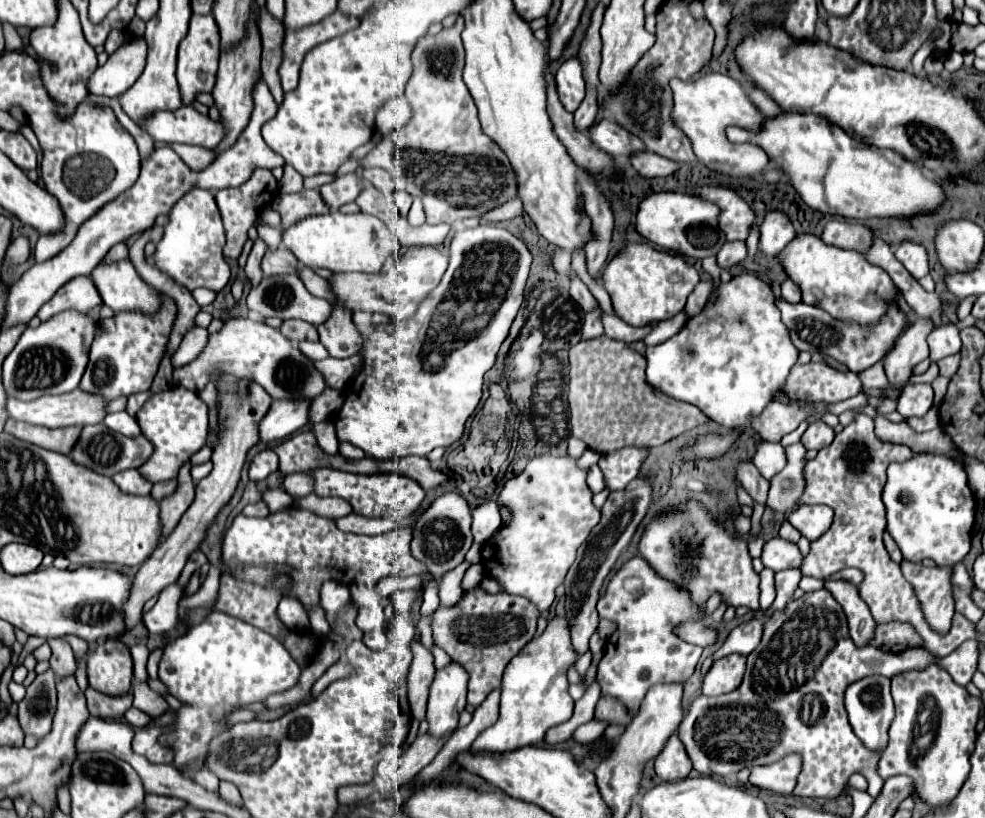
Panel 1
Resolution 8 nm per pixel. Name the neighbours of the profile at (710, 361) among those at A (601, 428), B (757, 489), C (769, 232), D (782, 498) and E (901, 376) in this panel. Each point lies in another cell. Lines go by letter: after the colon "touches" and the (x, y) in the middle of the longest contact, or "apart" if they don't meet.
A: touches (667, 394)
B: touches (758, 471)
C: apart
D: touches (784, 465)
E: apart

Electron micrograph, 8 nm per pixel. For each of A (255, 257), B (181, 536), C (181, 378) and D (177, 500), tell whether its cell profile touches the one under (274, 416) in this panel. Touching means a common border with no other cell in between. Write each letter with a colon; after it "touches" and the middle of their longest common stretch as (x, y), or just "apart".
A: apart
B: touches (262, 419)
C: touches (292, 398)
D: apart

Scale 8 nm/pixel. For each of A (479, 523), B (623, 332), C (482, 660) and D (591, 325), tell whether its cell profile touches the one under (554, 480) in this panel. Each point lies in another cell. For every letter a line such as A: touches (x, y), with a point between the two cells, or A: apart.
A: touches (492, 534)
B: apart
C: touches (523, 597)
D: apart

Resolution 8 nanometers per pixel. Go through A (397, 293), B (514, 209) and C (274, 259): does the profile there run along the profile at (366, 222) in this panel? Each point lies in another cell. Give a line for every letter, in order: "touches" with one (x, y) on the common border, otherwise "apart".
A: touches (358, 272)
B: apart
C: touches (293, 253)

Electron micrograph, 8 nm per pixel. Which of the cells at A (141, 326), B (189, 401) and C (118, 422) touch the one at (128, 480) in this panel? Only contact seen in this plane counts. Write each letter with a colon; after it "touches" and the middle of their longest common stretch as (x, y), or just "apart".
A: apart
B: touches (144, 477)
C: apart

